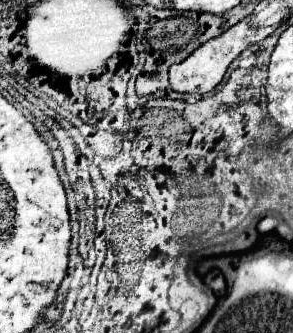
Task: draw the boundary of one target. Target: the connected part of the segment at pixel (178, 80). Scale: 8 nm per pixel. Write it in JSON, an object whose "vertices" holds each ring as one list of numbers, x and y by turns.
{"vertices":[[245,22,245,26,231,26,227,32,223,32,221,36,201,44,197,50,193,50,183,62,179,64,173,64,169,68,169,84,171,84,171,90,175,92,181,92,181,94,187,94,187,92,195,92,195,94,207,94,211,92,221,80,223,80,223,74,225,70,229,68,229,64,233,62,235,56,239,56,247,46,267,38,277,26,269,26,269,28,257,28,257,30,251,30,249,28,249,22]]}

